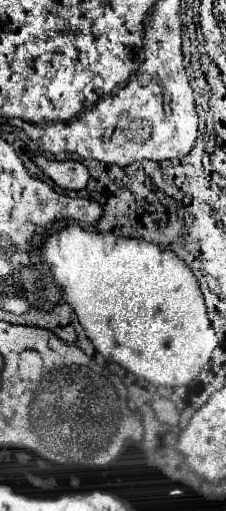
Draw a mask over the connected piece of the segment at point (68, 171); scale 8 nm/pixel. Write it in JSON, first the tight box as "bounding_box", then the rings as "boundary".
{"bounding_box":[35,156,89,190],"boundary":[[[37,156],[35,164],[45,176],[49,176],[63,190],[83,190],[87,186],[89,172],[81,162],[75,160],[57,162],[57,160],[47,160],[43,156]]]}

